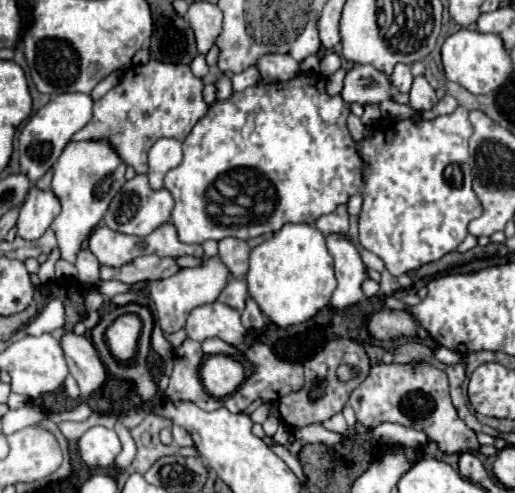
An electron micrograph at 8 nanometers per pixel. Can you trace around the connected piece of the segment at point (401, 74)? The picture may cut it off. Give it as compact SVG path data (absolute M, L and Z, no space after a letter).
M398 64L390 76L390 82L392 82L392 88L398 90L398 92L410 92L410 86L412 86L412 72L410 72L410 66L408 64Z

